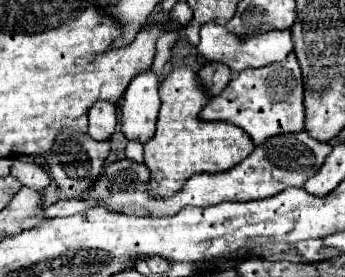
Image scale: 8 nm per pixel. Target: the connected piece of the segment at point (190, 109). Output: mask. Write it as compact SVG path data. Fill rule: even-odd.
M176 65L160 85L160 99L162 107L156 133L144 143L144 163L150 169L148 189L152 195L174 195L194 173L218 173L232 169L254 149L250 135L242 131L242 127L224 121L200 119L200 111L208 103L210 95L198 81L198 75L192 67Z

